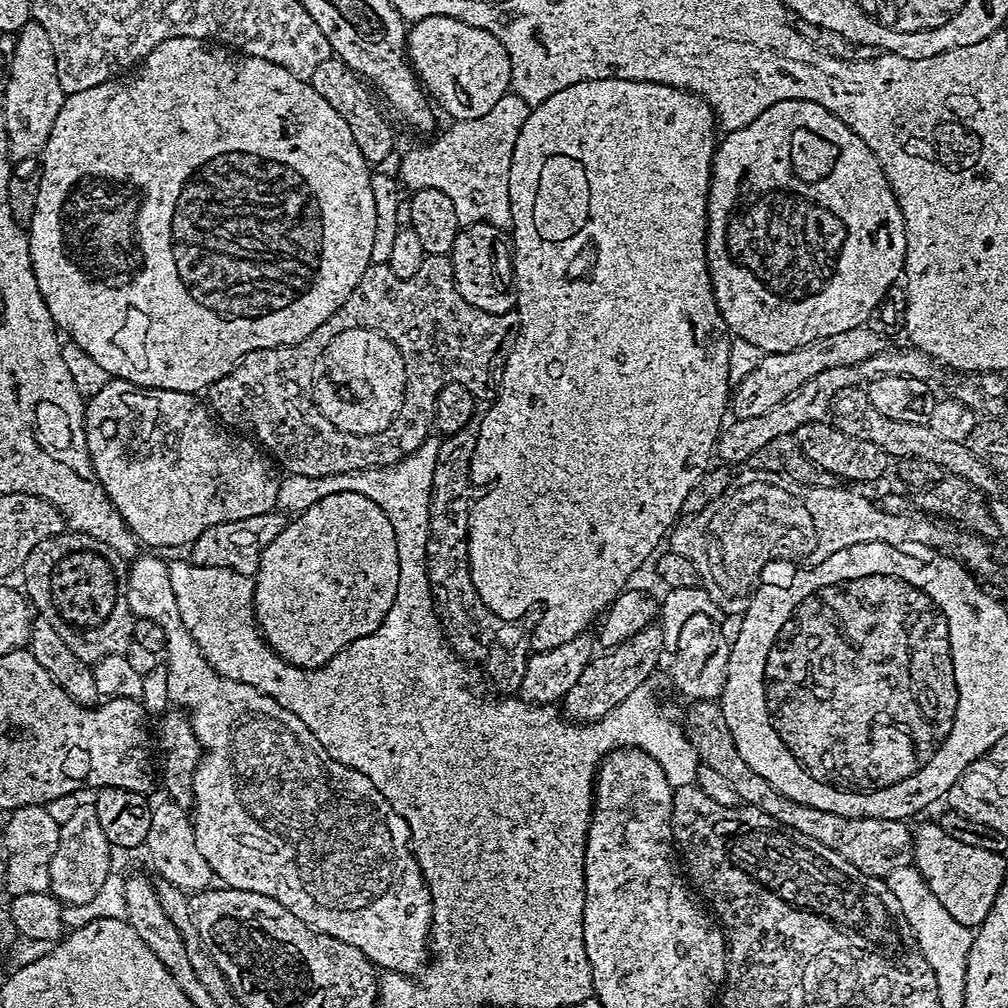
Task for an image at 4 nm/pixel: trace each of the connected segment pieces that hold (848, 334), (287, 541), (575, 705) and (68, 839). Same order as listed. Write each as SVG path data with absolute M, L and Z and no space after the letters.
M869 326L854 330L842 330L842 334L830 334L813 344L806 344L789 352L770 352L764 354L758 366L735 385L730 396L730 412L737 420L766 416L774 406L781 404L787 396L799 392L803 384L810 382L818 374L832 367L854 367L885 351L884 340Z
M356 493L322 498L305 512L289 519L262 554L252 589L254 619L260 635L269 648L295 667L316 668L330 662L344 647L367 635L364 632L336 632L336 620L328 620L328 600L336 604L336 584L348 584L348 572L360 572L360 576L368 572L368 576L372 576L372 572L388 568L392 560L398 560L394 527L390 518L370 498Z
M651 626L634 634L628 641L617 648L607 649L604 656L597 655L591 659L578 682L574 683L570 692L562 701L562 712L570 721L578 724L593 723L610 714L616 706L622 704L638 687L647 685L652 679L652 671L660 664L660 655L665 655L663 646L663 630L659 626Z
M74 810L70 820L60 826L58 850L54 850L54 858L50 862L48 887L52 896L64 906L90 902L113 871L112 855L114 849L106 834L102 834L102 826L98 826L96 812Z

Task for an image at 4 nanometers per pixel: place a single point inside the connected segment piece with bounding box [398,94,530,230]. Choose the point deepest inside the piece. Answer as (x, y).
(471, 163)

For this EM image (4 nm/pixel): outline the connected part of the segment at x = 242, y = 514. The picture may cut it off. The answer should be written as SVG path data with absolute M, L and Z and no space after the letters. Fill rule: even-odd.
M113 379L102 386L87 401L82 413L84 447L87 448L89 460L92 463L94 479L108 496L113 507L116 508L117 514L124 519L132 536L141 545L143 543L149 544L152 548L180 548L183 544L184 547L191 546L198 538L198 534L202 534L202 530L210 530L210 526L254 518L276 508L276 495L279 490L278 480L268 480L274 472L271 467L266 466L266 456L256 456L258 452L252 452L252 448L248 448L248 444L240 444L240 440L228 440L228 436L220 436L220 432L216 432L216 428L213 428L211 411L201 401L200 405L196 400L199 399L194 398L193 393L190 392L162 390L161 388L138 388L128 380ZM124 436L132 436L132 440L144 441L144 444L140 444L140 460L132 460L132 464L128 464L128 460L120 460L120 456L124 456L123 452L120 452L120 440L124 440Z

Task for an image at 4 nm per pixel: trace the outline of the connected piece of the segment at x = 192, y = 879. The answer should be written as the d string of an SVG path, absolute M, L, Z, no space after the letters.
M164 802L152 808L150 830L146 841L147 848L148 860L152 863L153 870L160 875L159 879L163 883L170 884L173 888L180 888L185 894L202 892L213 883L212 868L198 852L190 820L183 807Z

